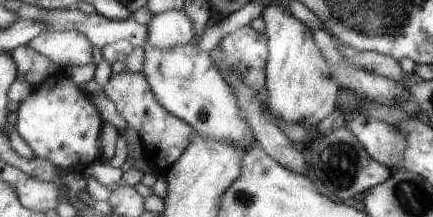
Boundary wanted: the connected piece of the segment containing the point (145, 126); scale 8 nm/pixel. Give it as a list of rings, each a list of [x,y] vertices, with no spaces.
[[[127,70],[113,74],[103,89],[117,108],[118,113],[125,118],[128,125],[133,127],[139,135],[145,161],[161,173],[169,171],[170,167],[182,157],[189,148],[194,137],[194,129],[167,108],[164,108],[154,94],[147,75],[142,72]]]

